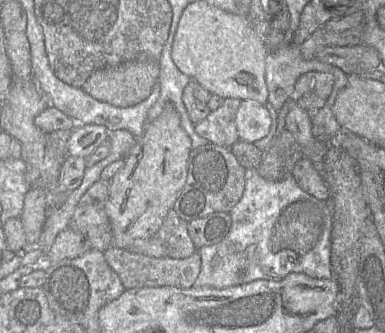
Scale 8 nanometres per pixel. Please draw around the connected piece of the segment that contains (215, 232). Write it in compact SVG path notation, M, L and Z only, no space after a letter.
M215 212L188 223L188 233L196 250L219 243L228 234L231 217L225 212Z

